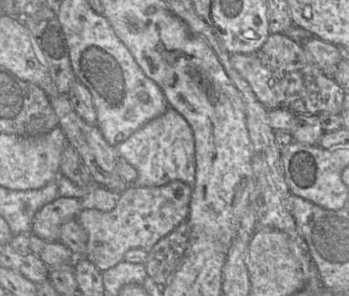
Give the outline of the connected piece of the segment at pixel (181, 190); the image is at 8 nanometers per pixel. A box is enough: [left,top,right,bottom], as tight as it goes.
[75,180,191,272]

